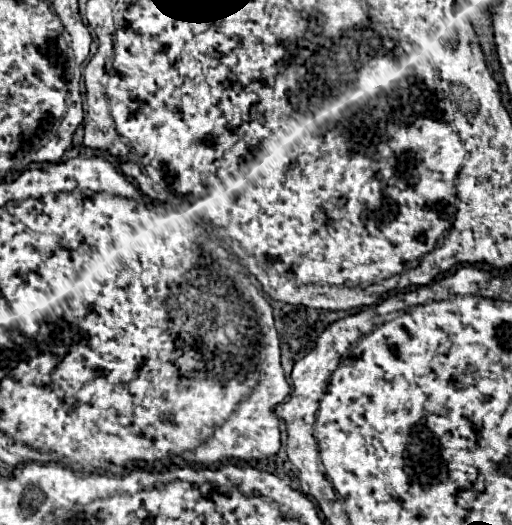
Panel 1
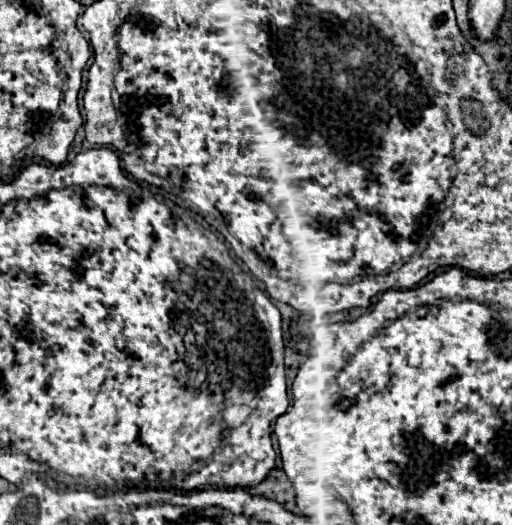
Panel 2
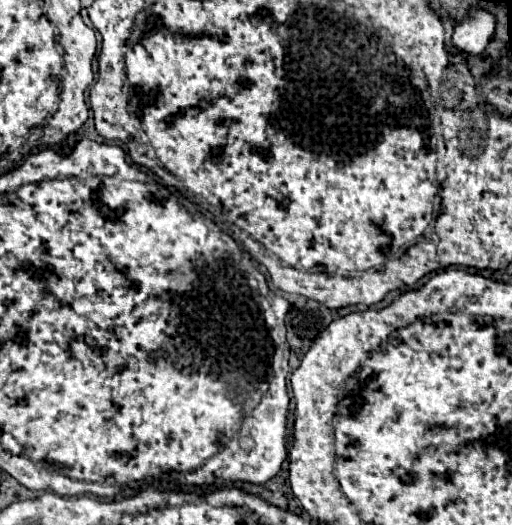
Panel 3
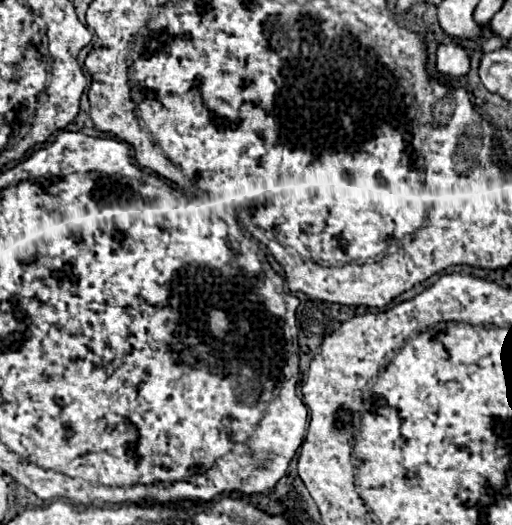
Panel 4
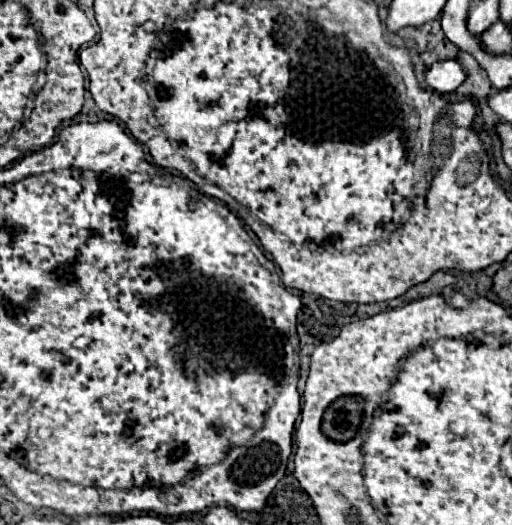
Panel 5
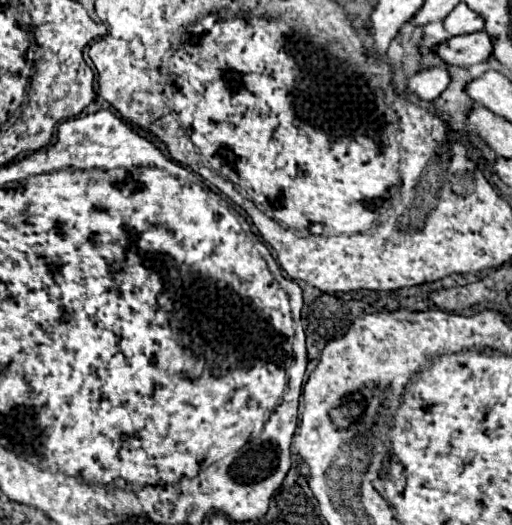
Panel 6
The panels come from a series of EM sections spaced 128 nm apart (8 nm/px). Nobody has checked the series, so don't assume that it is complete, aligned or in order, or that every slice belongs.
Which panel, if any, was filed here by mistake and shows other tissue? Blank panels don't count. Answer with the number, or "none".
none

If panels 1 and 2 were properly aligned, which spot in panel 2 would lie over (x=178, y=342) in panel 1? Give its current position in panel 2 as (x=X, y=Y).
(x=181, y=356)

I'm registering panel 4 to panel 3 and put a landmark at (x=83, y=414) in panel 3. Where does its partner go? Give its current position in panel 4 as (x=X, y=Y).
(x=88, y=413)

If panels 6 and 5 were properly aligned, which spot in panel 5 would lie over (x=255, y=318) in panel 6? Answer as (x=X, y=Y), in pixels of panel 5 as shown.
(x=255, y=322)

